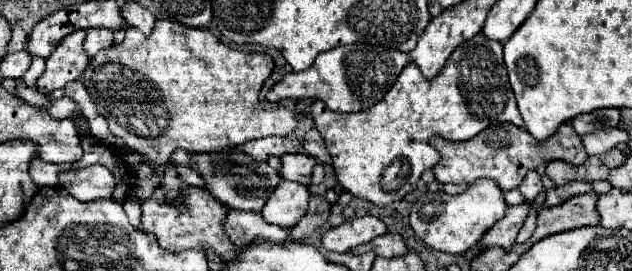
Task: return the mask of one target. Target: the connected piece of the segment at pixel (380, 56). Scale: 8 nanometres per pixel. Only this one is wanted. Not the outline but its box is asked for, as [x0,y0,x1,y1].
[267,45,409,113]

